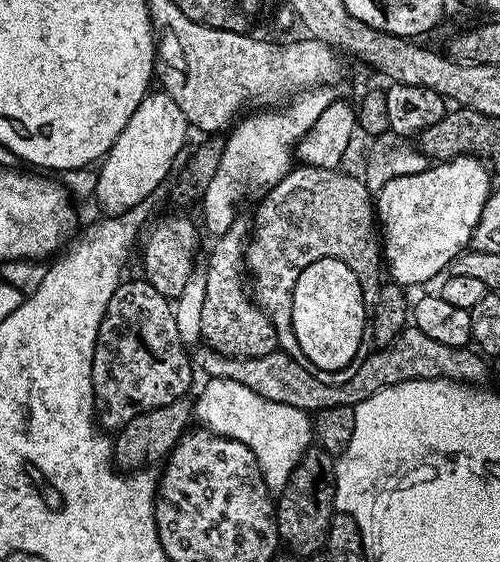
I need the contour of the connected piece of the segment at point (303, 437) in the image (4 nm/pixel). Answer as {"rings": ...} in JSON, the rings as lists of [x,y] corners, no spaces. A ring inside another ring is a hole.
{"rings":[[[229,379],[206,380],[199,403],[194,404],[193,415],[212,435],[223,435],[226,439],[241,441],[257,457],[257,465],[263,474],[265,485],[272,492],[282,491],[289,481],[297,461],[313,443],[313,419],[308,412],[293,405],[269,401],[258,395],[241,381]]]}

